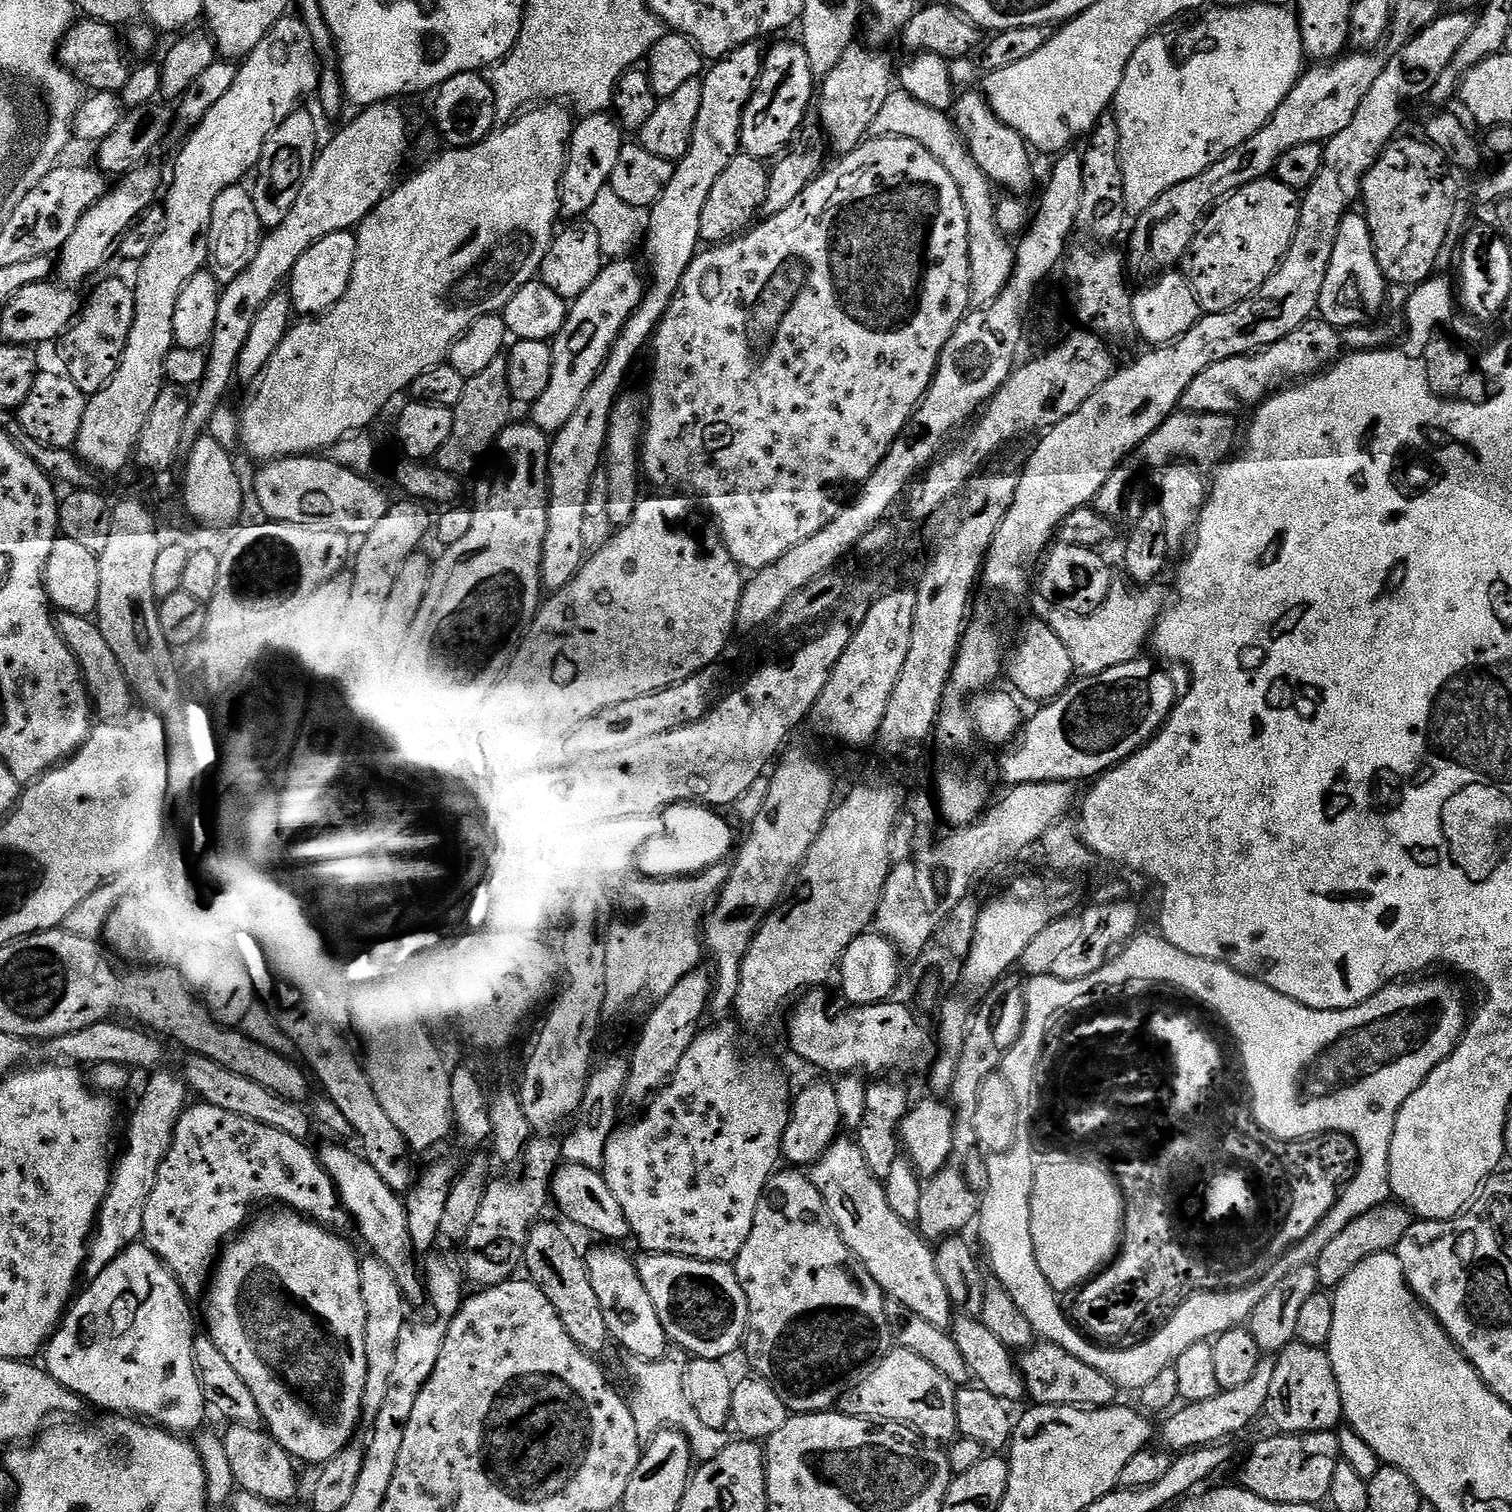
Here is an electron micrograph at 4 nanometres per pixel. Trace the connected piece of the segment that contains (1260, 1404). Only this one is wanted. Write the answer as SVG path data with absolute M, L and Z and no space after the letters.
M1273 1357L1262 1358L1254 1370L1254 1378L1249 1378L1242 1386L1238 1386L1235 1390L1223 1389L1217 1392L1214 1398L1194 1400L1180 1406L1184 1408L1177 1407L1171 1413L1173 1416L1161 1428L1159 1425L1159 1443L1167 1451L1179 1454L1207 1444L1218 1444L1227 1441L1227 1436L1238 1435L1243 1428L1250 1427L1267 1409L1275 1369L1276 1362Z

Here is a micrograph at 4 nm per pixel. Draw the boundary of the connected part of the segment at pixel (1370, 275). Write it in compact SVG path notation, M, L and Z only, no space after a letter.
M1365 215L1345 216L1338 230L1338 242L1334 246L1334 258L1330 258L1330 270L1326 270L1326 282L1322 282L1319 315L1341 330L1351 325L1374 320L1387 301L1387 280L1378 266L1373 252L1372 234Z

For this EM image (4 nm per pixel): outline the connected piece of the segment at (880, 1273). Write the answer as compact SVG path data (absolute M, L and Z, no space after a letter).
M837 1138L828 1147L826 1154L822 1154L822 1158L811 1165L810 1175L818 1194L822 1194L846 1246L857 1261L860 1259L864 1263L861 1264L863 1271L869 1272L874 1282L878 1282L885 1297L902 1302L902 1306L910 1306L914 1314L926 1318L926 1322L934 1322L934 1326L951 1329L954 1319L952 1299L946 1290L946 1282L942 1282L942 1277L938 1274L933 1245L925 1240L909 1221L898 1218L898 1214L890 1210L884 1185L877 1176L872 1175L870 1166L866 1166L866 1158L855 1139Z

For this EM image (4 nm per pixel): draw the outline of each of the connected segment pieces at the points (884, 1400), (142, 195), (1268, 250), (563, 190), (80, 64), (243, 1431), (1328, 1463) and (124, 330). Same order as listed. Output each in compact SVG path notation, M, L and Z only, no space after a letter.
M897 1347L880 1357L867 1369L868 1373L853 1388L838 1396L838 1408L846 1416L867 1418L873 1422L897 1420L900 1424L913 1424L924 1431L925 1441L943 1445L943 1440L957 1439L958 1410L956 1409L957 1385L951 1384L930 1362L918 1358L910 1350Z
M141 166L133 168L119 181L120 184L113 187L98 201L74 226L74 234L66 238L64 247L58 253L58 276L65 285L80 286L83 280L91 278L95 272L100 272L108 264L111 256L117 255L120 239L126 234L126 230L139 220L140 216L148 208L157 203L162 192L162 180L160 184L160 172L156 168Z
M1255 180L1225 196L1196 230L1186 275L1205 313L1225 312L1250 298L1274 274L1294 242L1301 197L1280 180Z
M607 111L594 112L583 117L585 120L572 129L572 141L568 143L568 165L560 183L560 211L565 217L580 218L594 206L598 190L609 187L618 154L626 143L625 133L615 115Z
M80 18L73 23L61 40L58 59L85 89L118 94L126 86L130 75L129 53L126 51L121 33L119 36L116 32L119 31L113 25L103 24L101 20Z
M232 1424L225 1431L225 1446L226 1459L230 1462L230 1470L234 1470L235 1487L239 1491L258 1494L258 1498L279 1504L292 1502L296 1496L294 1460L271 1434L259 1427Z
M1335 1431L1297 1432L1295 1434L1275 1434L1260 1440L1248 1452L1244 1465L1240 1468L1239 1487L1266 1498L1266 1502L1290 1502L1291 1504L1323 1505L1330 1494L1330 1482L1334 1482L1334 1470L1338 1470L1340 1459L1340 1437Z
M104 280L92 293L88 300L83 301L79 316L65 330L58 341L60 347L60 360L63 371L72 379L74 386L82 390L85 397L93 396L110 382L110 378L118 370L118 362L126 350L126 342L130 338L130 326L134 322L134 288L131 283L124 280Z

